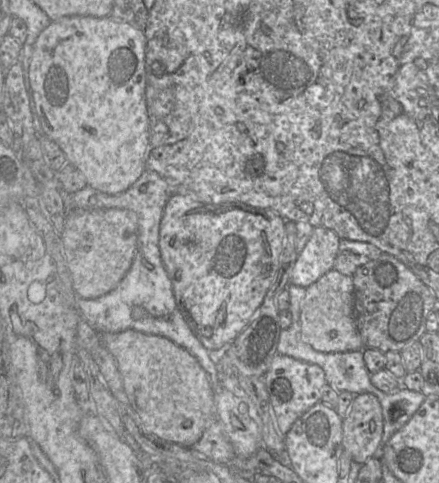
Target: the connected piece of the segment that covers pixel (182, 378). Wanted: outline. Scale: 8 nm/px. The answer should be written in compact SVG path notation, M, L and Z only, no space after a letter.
M136 330L99 333L101 344L113 355L123 381L124 392L144 428L166 441L191 448L216 416L215 393L207 372L186 349L173 341Z

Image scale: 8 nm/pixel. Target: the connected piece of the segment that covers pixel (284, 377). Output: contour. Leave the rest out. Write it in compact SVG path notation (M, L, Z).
M279 353L272 358L264 380L282 434L286 434L299 417L321 401L322 388L327 383L325 372L319 365Z

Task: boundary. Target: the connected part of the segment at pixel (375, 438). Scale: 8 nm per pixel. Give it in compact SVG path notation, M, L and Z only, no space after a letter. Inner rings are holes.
M372 393L354 396L349 412L342 421L342 445L353 460L364 464L378 451L384 427L379 399Z

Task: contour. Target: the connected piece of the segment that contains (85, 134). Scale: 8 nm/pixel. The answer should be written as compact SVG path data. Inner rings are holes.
M67 16L51 23L39 34L33 46L29 64L29 98L33 100L42 131L65 153L72 164L86 178L87 185L106 194L116 195L130 188L147 169L149 151L149 117L146 104L146 36L144 31L111 16Z

